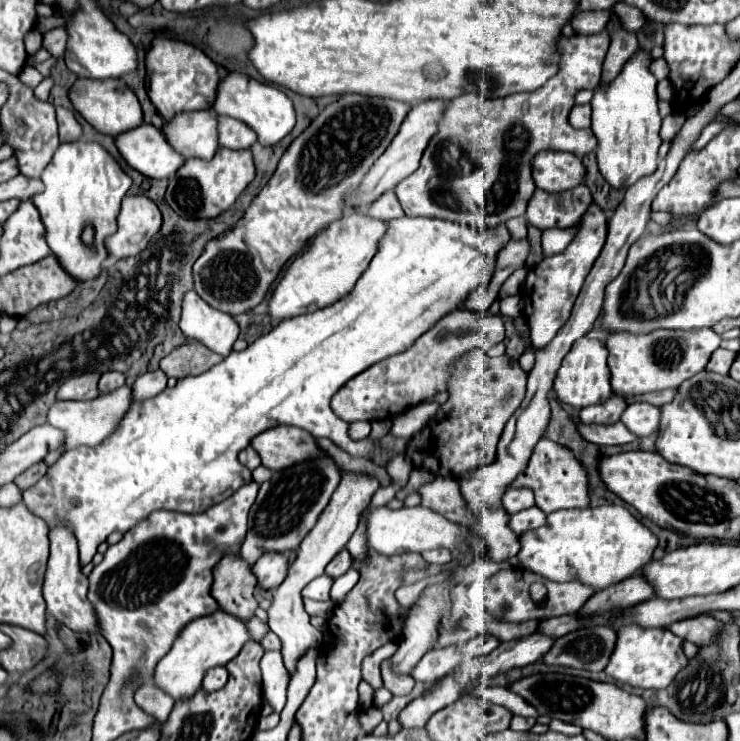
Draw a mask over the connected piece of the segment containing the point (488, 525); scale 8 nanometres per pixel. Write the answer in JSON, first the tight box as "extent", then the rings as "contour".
{"extent":[475,507,519,561],"contour":[[[503,507],[485,509],[481,519],[475,519],[475,529],[487,541],[493,561],[507,561],[519,553],[519,537],[507,527],[507,511]]]}

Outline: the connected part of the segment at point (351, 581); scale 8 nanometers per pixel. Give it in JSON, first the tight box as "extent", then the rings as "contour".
{"extent":[331,567,359,603],"contour":[[[351,567],[343,577],[335,579],[335,583],[331,587],[331,601],[341,603],[345,599],[345,595],[355,587],[357,581],[359,581],[359,573],[357,573],[357,569]]]}

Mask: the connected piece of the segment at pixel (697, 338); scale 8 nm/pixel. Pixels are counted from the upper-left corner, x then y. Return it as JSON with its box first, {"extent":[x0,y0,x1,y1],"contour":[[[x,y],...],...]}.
{"extent":[607,329,721,397],"contour":[[[713,329],[699,331],[655,331],[649,335],[613,333],[607,337],[611,387],[615,395],[641,397],[645,393],[679,387],[685,379],[705,369],[711,353],[721,345],[721,337]]]}

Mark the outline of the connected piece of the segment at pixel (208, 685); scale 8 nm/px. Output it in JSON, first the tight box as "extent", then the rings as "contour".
{"extent":[203,667,229,691],"contour":[[[213,667],[203,677],[203,689],[205,691],[217,691],[227,683],[227,677],[229,677],[229,673],[225,667]]]}

